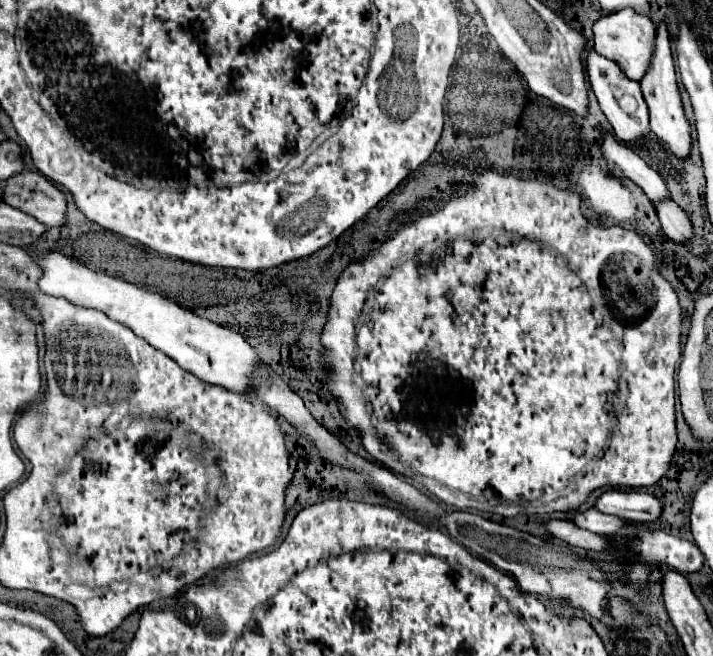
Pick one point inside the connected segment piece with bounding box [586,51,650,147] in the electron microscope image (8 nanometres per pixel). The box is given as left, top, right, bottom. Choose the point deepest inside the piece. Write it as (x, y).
(620, 98)

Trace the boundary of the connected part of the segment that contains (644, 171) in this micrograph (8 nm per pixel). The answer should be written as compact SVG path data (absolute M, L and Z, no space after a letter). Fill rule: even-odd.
M610 133L604 135L602 153L608 159L610 171L616 177L628 177L636 185L640 185L652 203L660 203L664 199L670 199L670 191L666 187L666 181L652 167L648 167L632 149L618 143Z

